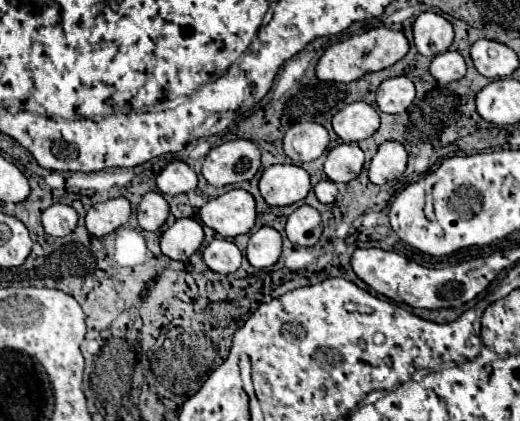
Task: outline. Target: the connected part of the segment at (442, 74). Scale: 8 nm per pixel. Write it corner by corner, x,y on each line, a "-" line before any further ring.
447,50
447,52
441,52
439,56
433,58
431,62
431,74
447,84
447,82
453,82
453,80
461,80
467,72
467,66
465,66
465,60
459,52
455,50

